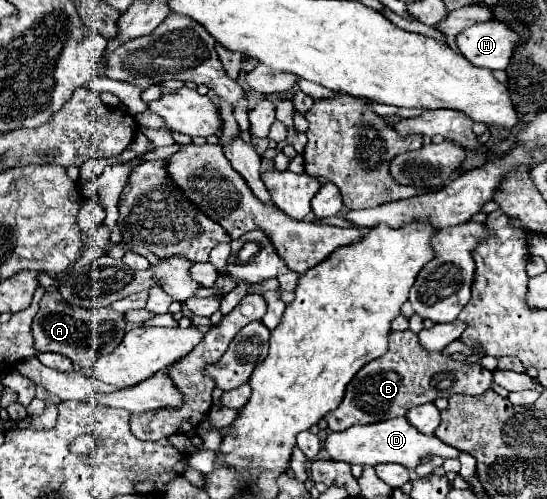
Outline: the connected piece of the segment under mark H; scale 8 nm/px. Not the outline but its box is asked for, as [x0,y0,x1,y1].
[456,20,526,70]

